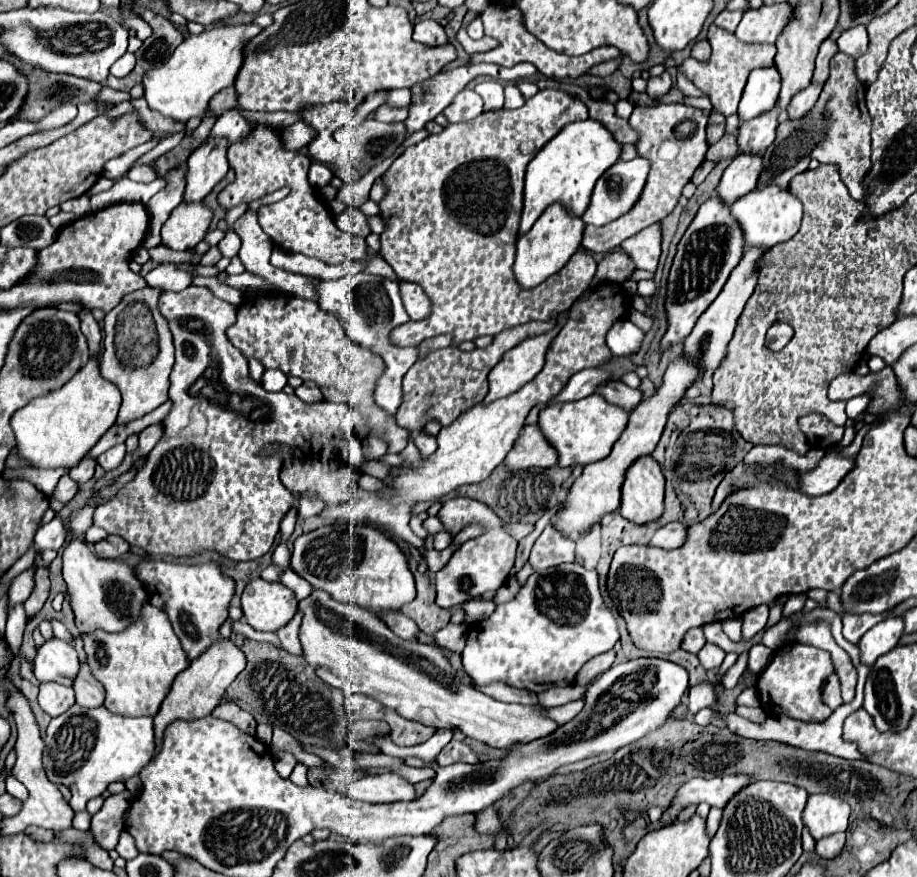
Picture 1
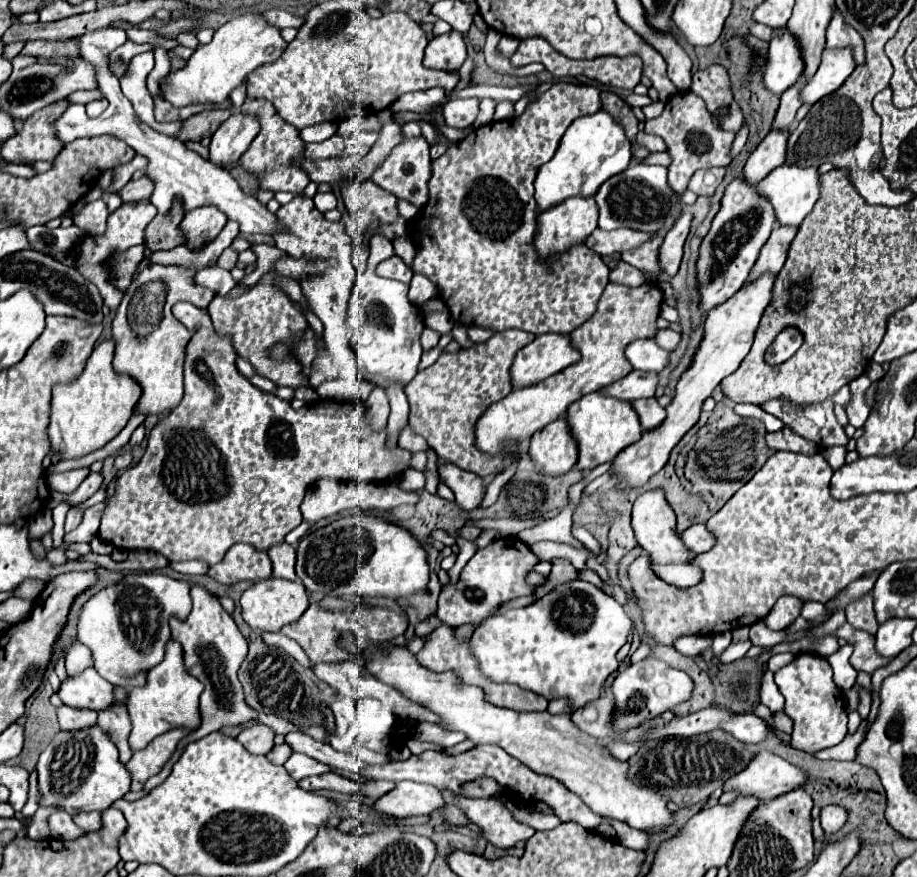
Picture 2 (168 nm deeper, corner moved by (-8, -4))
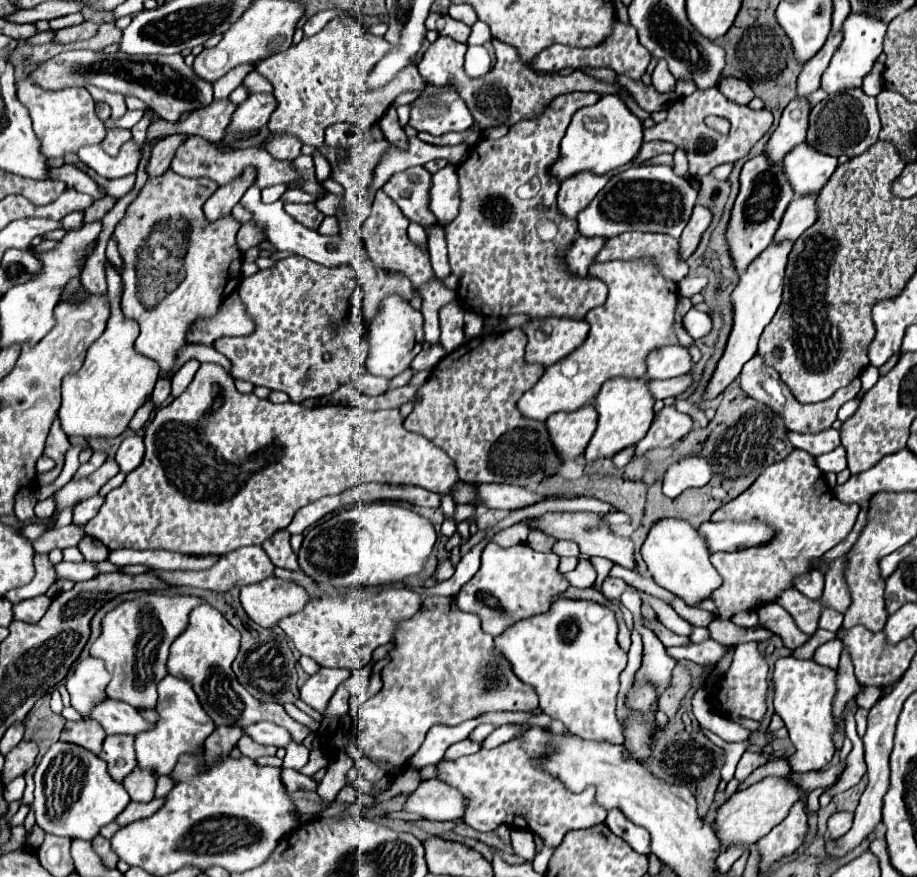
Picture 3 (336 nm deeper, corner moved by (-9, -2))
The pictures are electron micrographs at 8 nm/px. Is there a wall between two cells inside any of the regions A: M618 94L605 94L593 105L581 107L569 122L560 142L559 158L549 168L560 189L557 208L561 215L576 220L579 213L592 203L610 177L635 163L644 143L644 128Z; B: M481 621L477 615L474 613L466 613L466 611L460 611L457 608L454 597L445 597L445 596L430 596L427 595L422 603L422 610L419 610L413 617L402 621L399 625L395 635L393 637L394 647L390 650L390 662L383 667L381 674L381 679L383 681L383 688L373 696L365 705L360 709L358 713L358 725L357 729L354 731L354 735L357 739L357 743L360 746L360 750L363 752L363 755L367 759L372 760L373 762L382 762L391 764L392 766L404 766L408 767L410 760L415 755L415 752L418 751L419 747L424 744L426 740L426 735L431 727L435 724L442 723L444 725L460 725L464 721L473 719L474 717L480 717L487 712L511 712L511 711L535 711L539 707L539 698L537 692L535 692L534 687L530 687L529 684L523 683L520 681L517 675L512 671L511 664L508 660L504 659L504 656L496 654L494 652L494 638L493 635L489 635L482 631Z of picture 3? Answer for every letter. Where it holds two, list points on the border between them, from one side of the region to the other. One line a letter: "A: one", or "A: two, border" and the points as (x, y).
A: two, border (622, 169), (620, 167), (615, 168), (604, 174), (594, 174), (585, 170), (559, 183)
B: one

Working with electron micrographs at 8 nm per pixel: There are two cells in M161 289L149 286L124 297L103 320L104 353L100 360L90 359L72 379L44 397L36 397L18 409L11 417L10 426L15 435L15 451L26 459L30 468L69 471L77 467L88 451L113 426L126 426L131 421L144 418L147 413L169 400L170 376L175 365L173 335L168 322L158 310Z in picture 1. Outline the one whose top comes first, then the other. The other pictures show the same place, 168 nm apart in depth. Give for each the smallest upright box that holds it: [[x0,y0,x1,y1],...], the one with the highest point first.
[[99,286,176,426],[10,360,121,471]]

